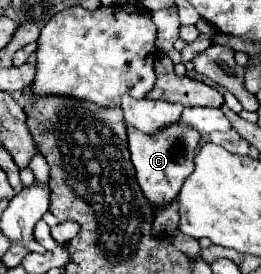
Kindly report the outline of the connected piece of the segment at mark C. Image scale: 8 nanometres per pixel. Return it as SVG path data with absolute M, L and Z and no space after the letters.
M175 122L171 128L159 132L159 136L143 136L143 132L135 132L135 128L127 128L127 134L129 134L131 162L137 170L137 182L145 198L155 208L169 206L177 198L185 176L191 174L195 148L199 148L201 144L199 132L193 132L193 128L187 128L187 124Z

